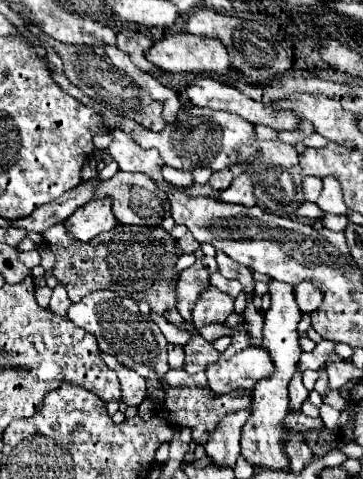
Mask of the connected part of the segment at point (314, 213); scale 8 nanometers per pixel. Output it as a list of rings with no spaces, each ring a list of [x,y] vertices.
[[[306,201],[296,211],[297,216],[308,217],[312,220],[321,219],[325,212],[317,204]]]

